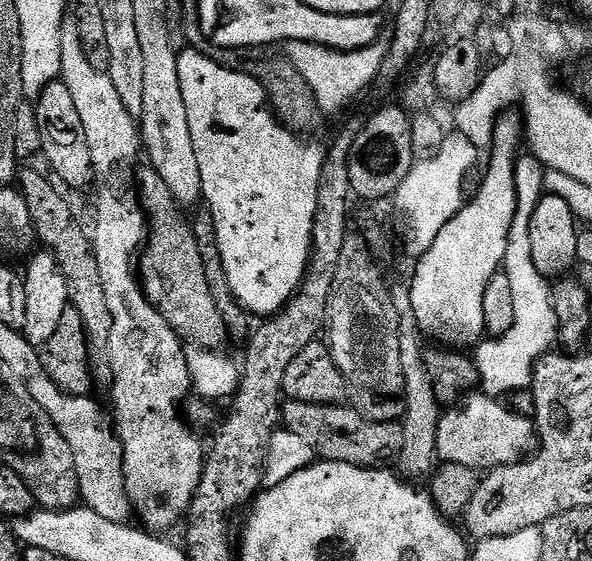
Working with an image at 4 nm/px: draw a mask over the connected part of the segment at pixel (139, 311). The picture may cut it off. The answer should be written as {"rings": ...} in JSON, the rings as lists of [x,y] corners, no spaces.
{"rings":[[[66,20],[61,24],[61,76],[60,81],[67,84],[79,117],[83,119],[83,132],[87,135],[87,148],[91,148],[91,164],[95,187],[97,186],[97,223],[91,226],[91,241],[95,260],[99,264],[99,276],[103,279],[103,292],[107,292],[107,308],[111,308],[111,340],[109,341],[109,367],[113,373],[111,391],[113,390],[112,417],[115,419],[115,433],[121,439],[121,459],[125,469],[125,487],[129,499],[133,502],[136,517],[146,522],[144,525],[153,532],[165,532],[183,515],[193,502],[195,492],[201,483],[205,471],[206,447],[196,438],[188,421],[183,417],[183,403],[190,397],[191,383],[189,365],[185,359],[186,347],[182,339],[163,320],[156,308],[145,298],[141,289],[135,259],[142,253],[147,242],[147,215],[143,209],[142,199],[129,180],[135,174],[127,170],[143,150],[141,131],[138,119],[123,108],[123,100],[119,100],[119,92],[115,92],[115,84],[111,84],[108,73],[93,67],[87,60],[87,52],[83,52],[83,44],[79,40],[79,28],[76,22]]]}

